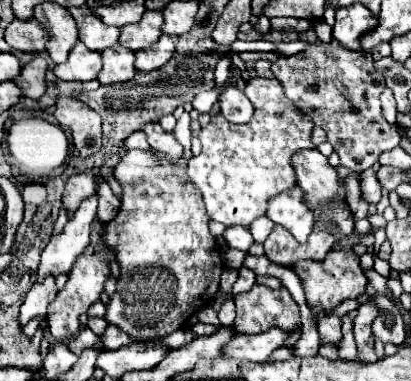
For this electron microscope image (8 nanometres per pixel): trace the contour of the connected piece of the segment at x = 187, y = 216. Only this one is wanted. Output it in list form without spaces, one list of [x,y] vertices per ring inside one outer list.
[[[184,112],[173,130],[176,140],[183,146],[183,156],[177,162],[169,162],[163,152],[155,150],[127,150],[115,168],[115,178],[123,188],[121,208],[117,216],[105,228],[105,240],[113,250],[117,250],[117,262],[121,266],[121,278],[117,282],[117,292],[107,304],[105,320],[119,326],[123,332],[135,340],[151,340],[167,336],[181,328],[193,314],[205,308],[213,296],[219,292],[219,276],[225,268],[221,254],[217,252],[215,238],[209,234],[205,214],[205,204],[199,190],[187,178],[187,160],[191,156],[191,118]]]

